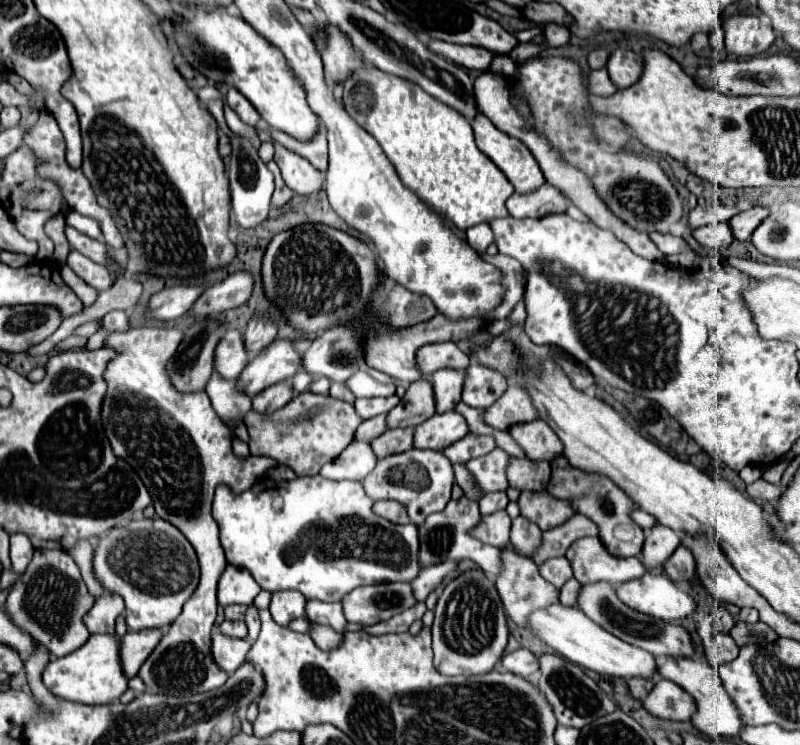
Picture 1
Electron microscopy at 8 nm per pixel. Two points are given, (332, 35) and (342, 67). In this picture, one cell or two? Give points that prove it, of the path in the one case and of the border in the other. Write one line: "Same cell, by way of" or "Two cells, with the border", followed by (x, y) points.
Same cell, by way of (337, 51)

